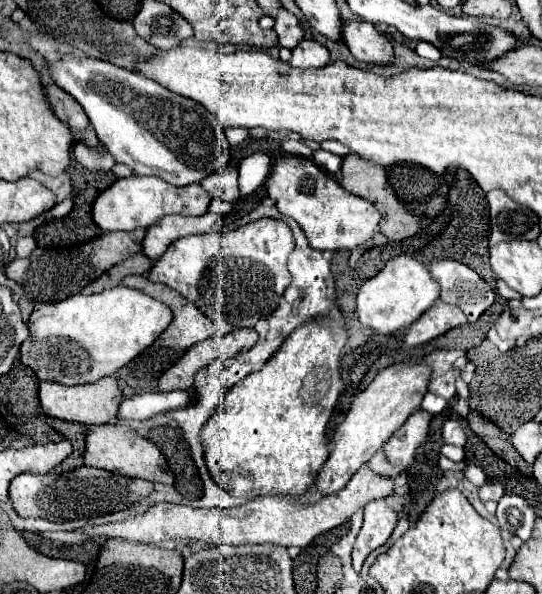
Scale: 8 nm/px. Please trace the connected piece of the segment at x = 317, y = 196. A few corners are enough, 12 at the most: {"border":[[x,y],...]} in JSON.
{"border":[[283,154],[267,194],[315,250],[353,250],[379,226],[371,202],[309,158]]}

